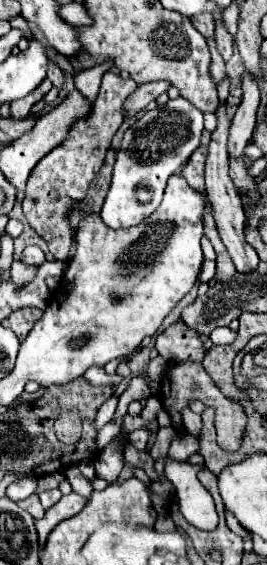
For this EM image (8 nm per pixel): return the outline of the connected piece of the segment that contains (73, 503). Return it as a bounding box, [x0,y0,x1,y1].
[35,492,87,548]

